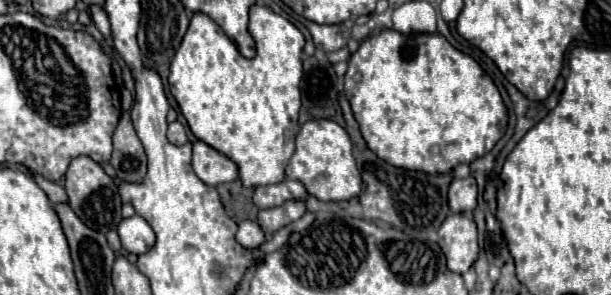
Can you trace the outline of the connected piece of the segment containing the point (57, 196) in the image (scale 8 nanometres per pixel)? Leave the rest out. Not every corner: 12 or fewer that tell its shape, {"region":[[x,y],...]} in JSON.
{"region":[[30,172],[52,204],[68,202],[66,190],[56,182]]}

